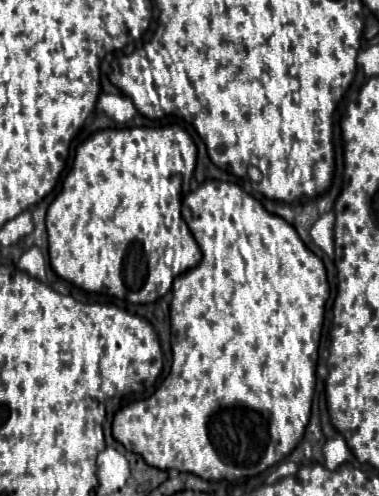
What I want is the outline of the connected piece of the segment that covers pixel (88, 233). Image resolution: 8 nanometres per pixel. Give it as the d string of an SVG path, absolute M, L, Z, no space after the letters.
M178 124L102 130L80 144L72 170L62 182L62 192L46 214L50 264L54 272L86 292L124 298L132 304L150 304L168 294L174 278L198 266L202 258L198 244L180 214L182 198L190 192L194 166L196 146L188 132Z

